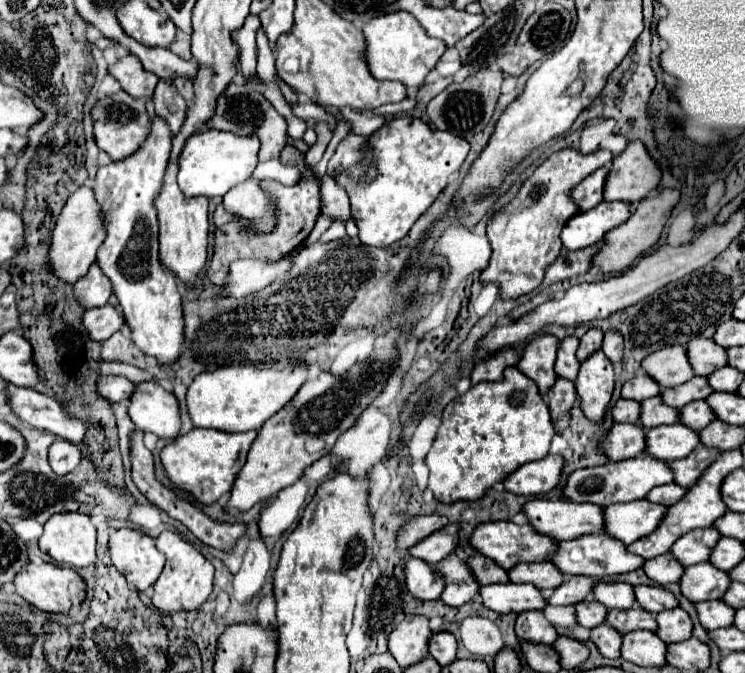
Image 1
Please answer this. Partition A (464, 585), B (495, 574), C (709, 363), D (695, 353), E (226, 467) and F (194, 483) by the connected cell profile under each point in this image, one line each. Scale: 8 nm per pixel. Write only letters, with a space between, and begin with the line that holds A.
A
B
C D
E F

